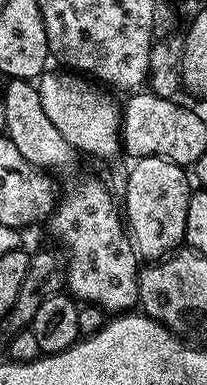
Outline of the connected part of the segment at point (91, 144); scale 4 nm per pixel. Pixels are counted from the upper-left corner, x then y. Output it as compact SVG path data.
M69 71L44 72L36 89L41 96L41 107L52 120L53 127L64 136L74 150L89 153L99 159L111 159L122 148L122 112L120 106L103 95L88 78Z

